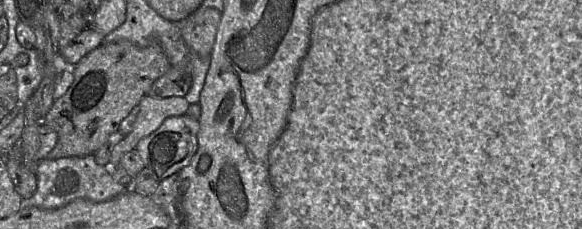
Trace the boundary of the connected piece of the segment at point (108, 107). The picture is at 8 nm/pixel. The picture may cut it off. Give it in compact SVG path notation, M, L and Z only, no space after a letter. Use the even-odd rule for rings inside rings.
M155 40L145 47L129 41L102 43L91 51L76 64L72 85L62 97L55 100L42 121L58 134L56 146L45 159L94 155L107 142L109 136L119 130L121 122L148 94L152 84L166 74L171 66L162 47Z

